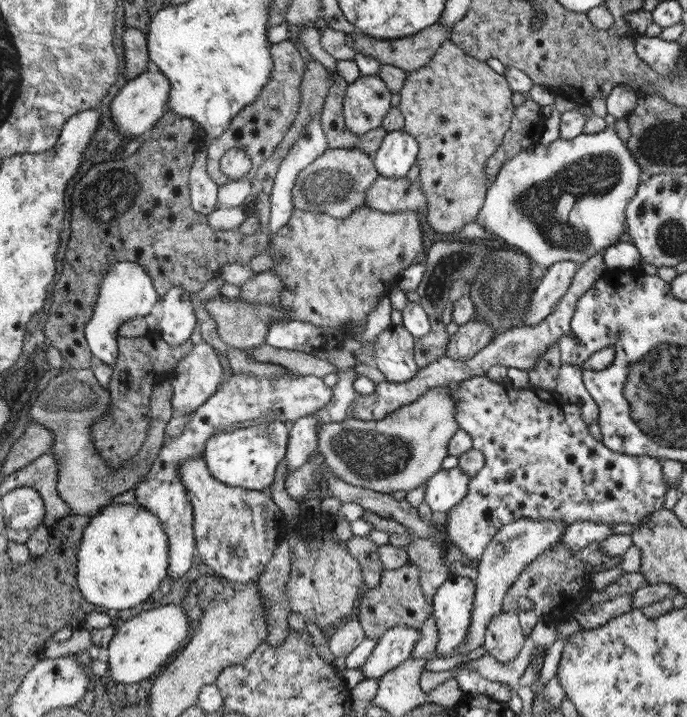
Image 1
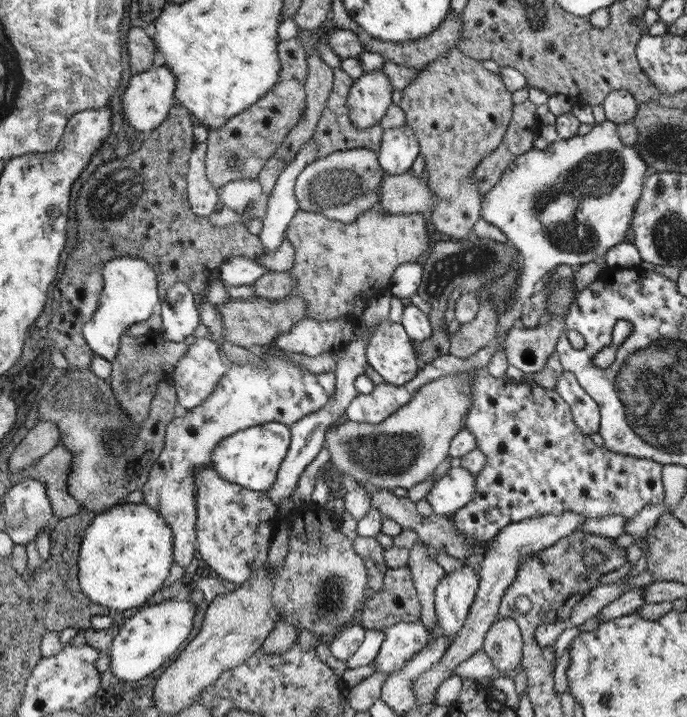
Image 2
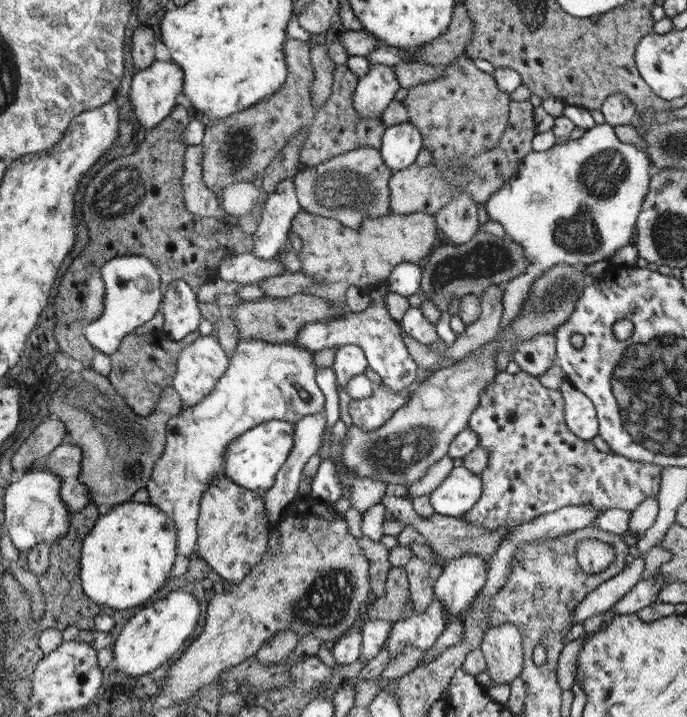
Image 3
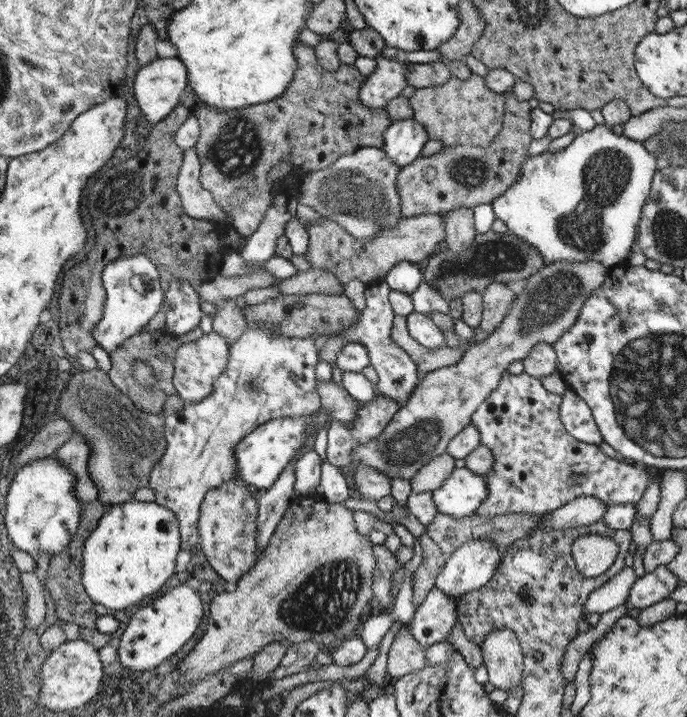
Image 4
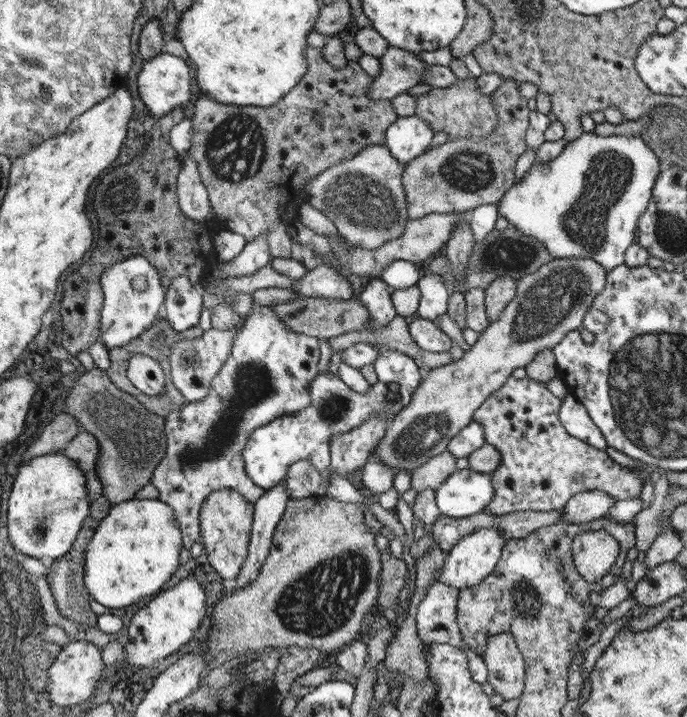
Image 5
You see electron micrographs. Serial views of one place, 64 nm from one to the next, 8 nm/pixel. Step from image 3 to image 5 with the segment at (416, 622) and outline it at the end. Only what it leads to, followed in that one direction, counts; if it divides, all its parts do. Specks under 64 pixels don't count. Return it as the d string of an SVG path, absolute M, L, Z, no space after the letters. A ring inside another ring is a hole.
M437 582L435 586L431 586L431 588L427 590L427 594L423 596L423 600L419 602L417 610L415 610L415 614L417 614L417 616L415 616L417 634L419 634L419 638L423 638L423 640L431 640L431 642L435 642L435 644L451 644L453 648L461 650L461 654L467 658L467 670L469 670L471 680L481 686L481 684L487 680L489 672L487 672L487 666L485 666L483 656L475 654L475 650L471 650L471 648L463 642L463 638L461 638L461 630L459 630L459 626L457 626L457 608L455 608L457 598L459 598L459 590L457 590L455 586L451 586L451 584L447 584L447 582Z

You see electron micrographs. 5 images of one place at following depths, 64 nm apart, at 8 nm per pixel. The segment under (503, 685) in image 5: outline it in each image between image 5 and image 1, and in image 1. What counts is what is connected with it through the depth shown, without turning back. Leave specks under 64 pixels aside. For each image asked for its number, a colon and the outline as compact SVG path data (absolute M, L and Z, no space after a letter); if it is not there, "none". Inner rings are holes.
1: M505 612L497 614L491 618L485 630L485 652L493 656L499 664L507 666L511 664L517 654L521 654L525 644L525 634L519 624L519 616L515 612Z
2: M513 618L497 620L485 634L481 650L493 662L493 668L503 678L517 674L523 662L523 638Z
3: M501 624L483 632L481 652L491 682L511 686L523 672L523 646L517 626Z
4: M495 630L485 636L481 644L483 666L487 668L487 680L495 690L507 696L523 682L523 652L513 630Z

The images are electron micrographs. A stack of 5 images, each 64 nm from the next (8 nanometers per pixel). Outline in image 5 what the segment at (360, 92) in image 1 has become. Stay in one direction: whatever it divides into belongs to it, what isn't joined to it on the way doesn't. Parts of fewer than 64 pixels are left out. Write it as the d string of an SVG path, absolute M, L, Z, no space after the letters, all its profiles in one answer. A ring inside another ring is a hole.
M389 46L385 54L379 56L379 64L381 72L369 88L369 96L373 100L393 100L395 96L407 94L409 88L425 84L425 76L429 72L429 66L419 54L395 46Z

